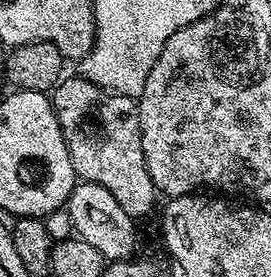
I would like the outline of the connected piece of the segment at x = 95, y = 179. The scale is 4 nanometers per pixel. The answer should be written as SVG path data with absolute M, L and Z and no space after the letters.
M81 77L63 78L52 92L52 102L56 121L72 157L75 176L83 183L104 185L124 208L124 213L142 221L154 207L156 192L144 161L137 102L129 95L106 91Z

